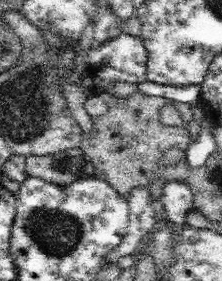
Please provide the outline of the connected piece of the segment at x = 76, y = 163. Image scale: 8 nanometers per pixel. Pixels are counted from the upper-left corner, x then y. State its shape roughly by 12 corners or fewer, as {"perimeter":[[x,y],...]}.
{"perimeter":[[79,147],[26,156],[27,174],[59,186],[94,176]]}

